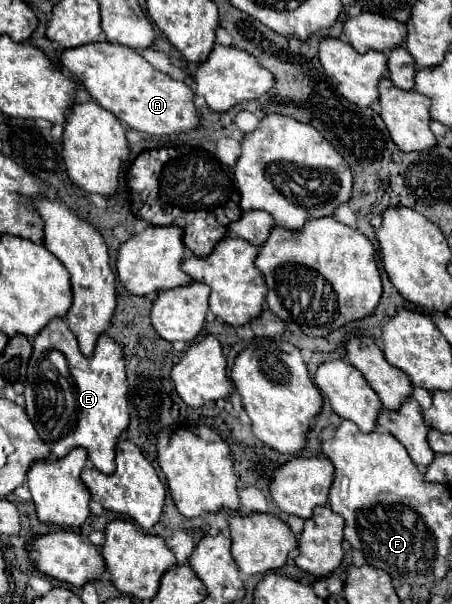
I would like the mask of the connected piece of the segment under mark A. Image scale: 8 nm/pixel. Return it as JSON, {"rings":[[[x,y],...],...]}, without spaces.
{"rings":[[[91,42],[59,52],[61,68],[75,76],[79,84],[109,112],[123,120],[129,128],[153,136],[185,132],[199,126],[193,104],[193,90],[183,82],[155,70],[137,50],[115,42]]]}

